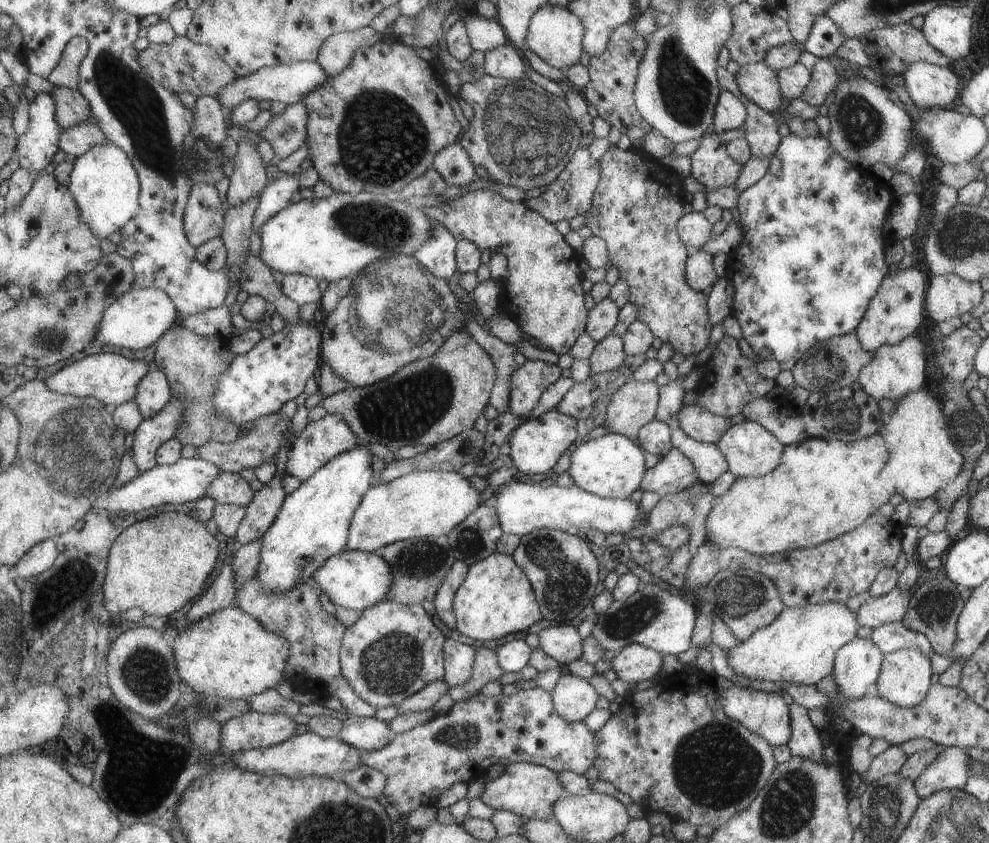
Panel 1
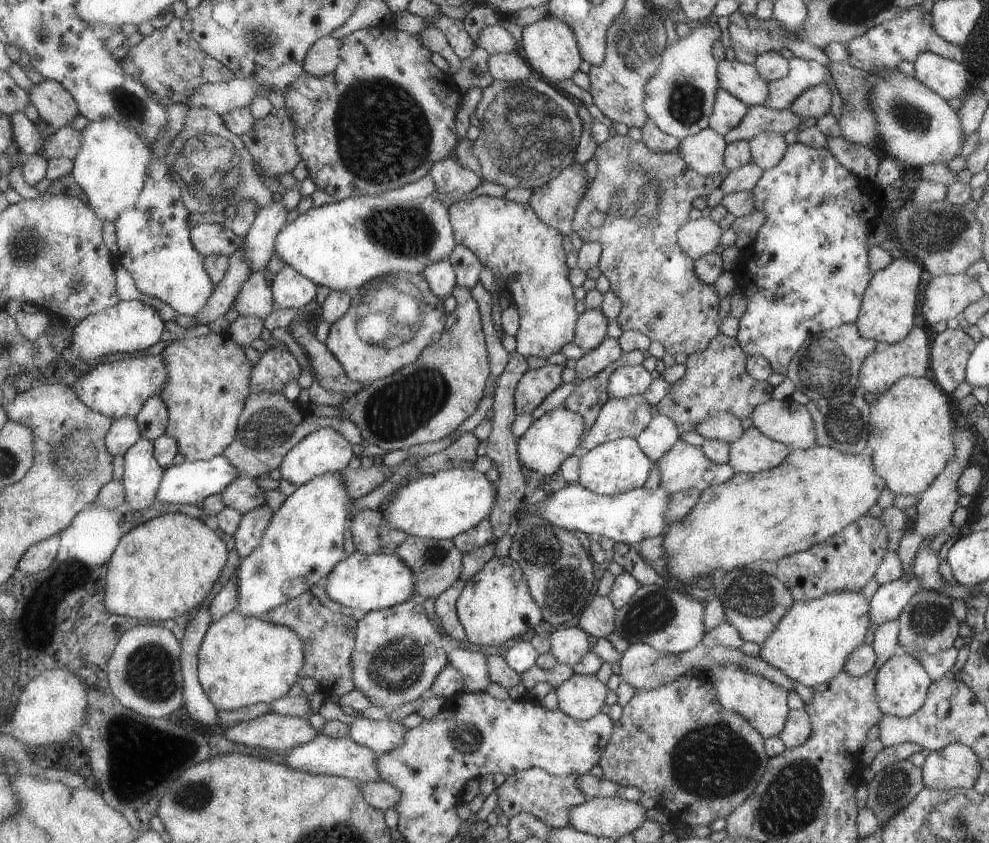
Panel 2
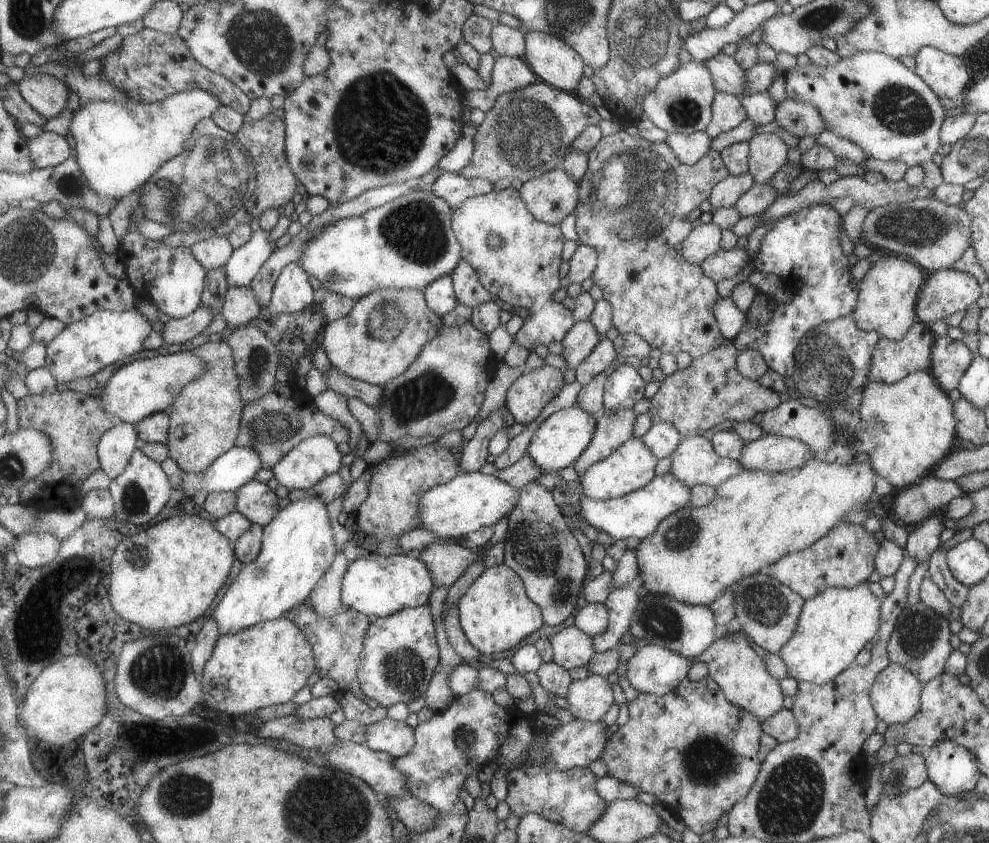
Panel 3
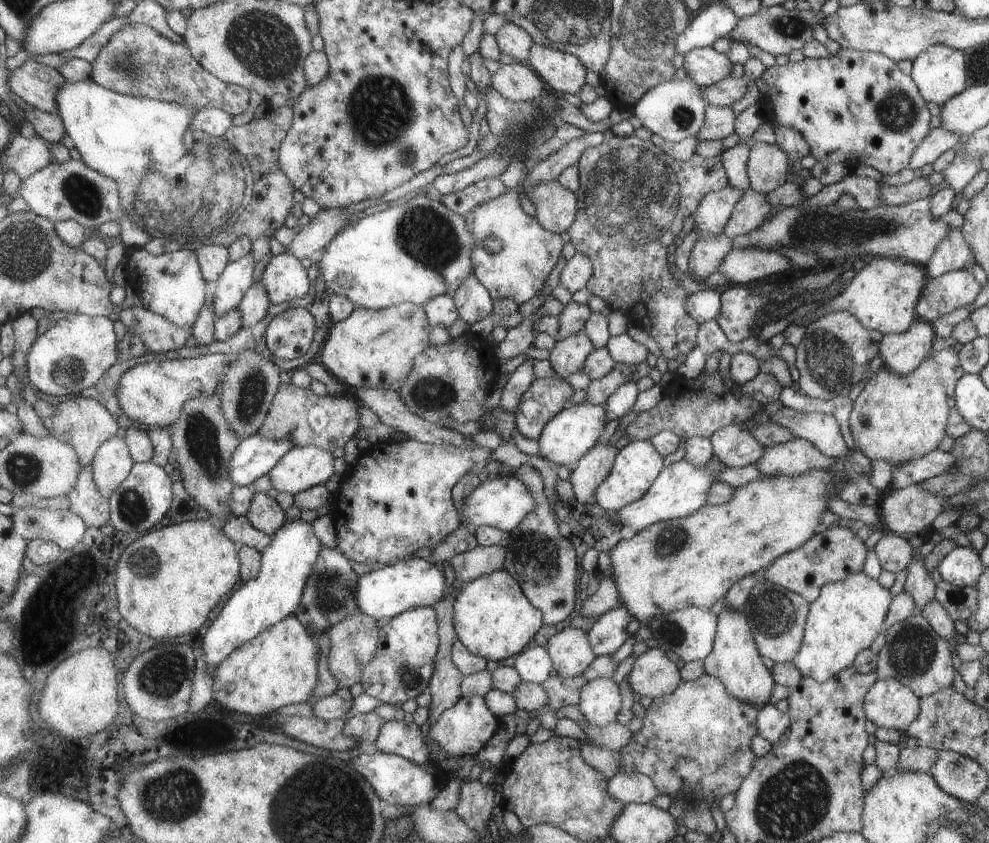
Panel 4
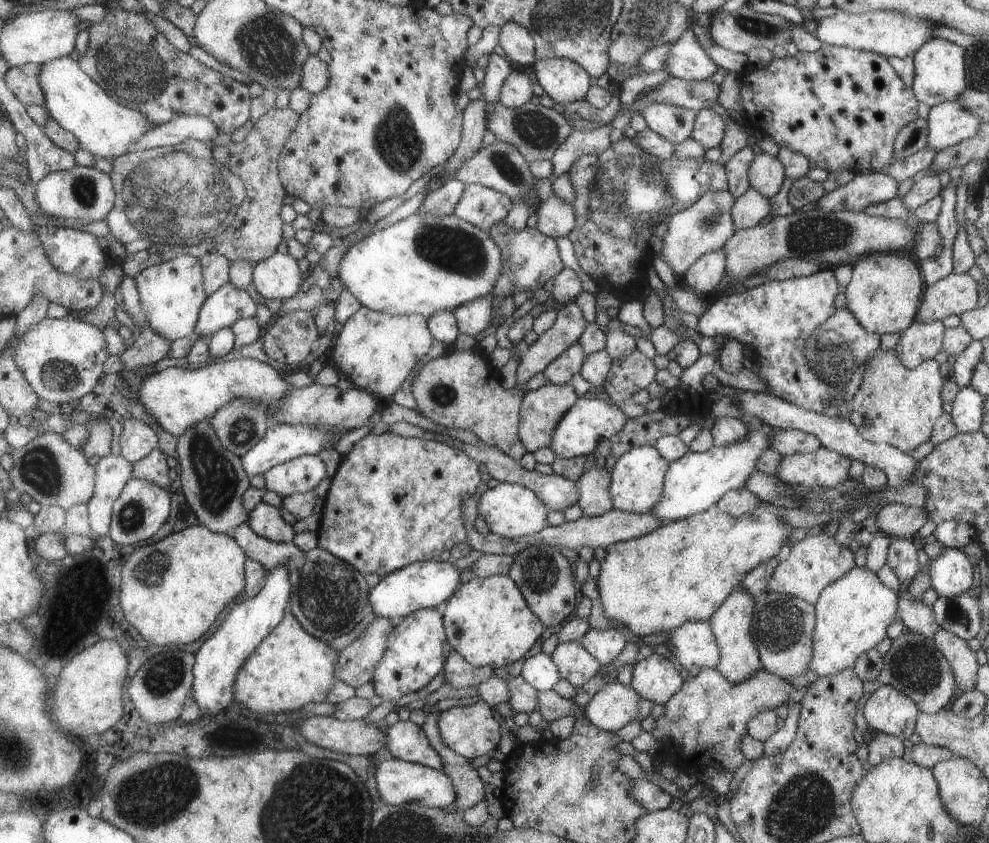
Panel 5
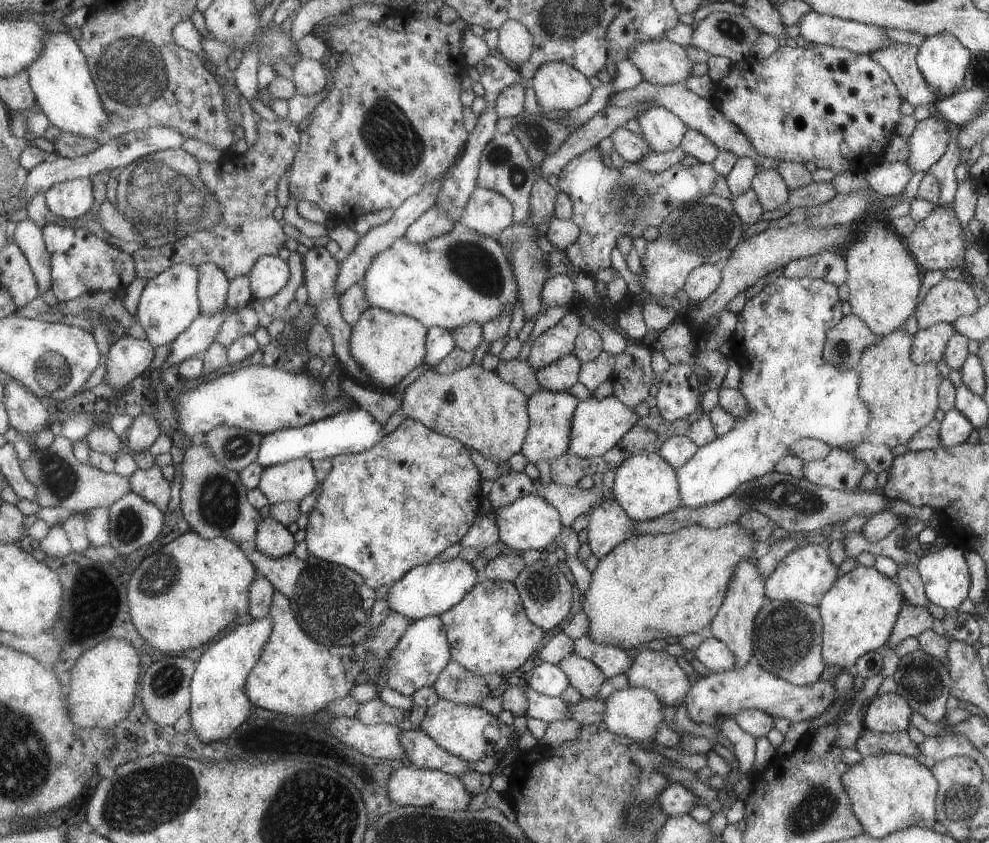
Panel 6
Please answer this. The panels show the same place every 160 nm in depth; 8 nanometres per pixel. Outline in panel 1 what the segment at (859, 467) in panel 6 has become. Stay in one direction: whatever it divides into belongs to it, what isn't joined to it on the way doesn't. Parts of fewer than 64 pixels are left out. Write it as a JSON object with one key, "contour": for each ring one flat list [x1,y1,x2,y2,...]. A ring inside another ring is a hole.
{"contour":[[743,421,729,426,721,439,715,442,715,448,719,450,719,454,723,454,727,462,727,472,734,478,767,475,767,472,778,467,783,447,773,434,769,434,765,428,752,421]]}

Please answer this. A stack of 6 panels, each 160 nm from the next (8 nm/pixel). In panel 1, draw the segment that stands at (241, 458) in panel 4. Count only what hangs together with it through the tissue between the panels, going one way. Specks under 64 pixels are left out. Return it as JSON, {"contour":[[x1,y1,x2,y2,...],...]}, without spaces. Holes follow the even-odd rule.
{"contour":[[196,456,191,459,181,458,173,465,158,465,147,472,141,472,135,480,127,482,125,486,112,490,107,498,107,512,135,513,147,508,159,509,164,504,181,505,185,502,199,501,207,494,211,482,221,474,213,462,202,460]]}

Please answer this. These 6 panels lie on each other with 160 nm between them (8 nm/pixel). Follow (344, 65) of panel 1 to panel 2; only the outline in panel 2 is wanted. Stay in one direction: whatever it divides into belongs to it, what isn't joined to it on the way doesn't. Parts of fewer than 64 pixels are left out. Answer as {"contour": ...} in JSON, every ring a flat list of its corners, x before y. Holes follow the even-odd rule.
{"contour":[[330,36,321,38,308,53,305,72,315,77,332,74,341,62,341,48,343,40]]}

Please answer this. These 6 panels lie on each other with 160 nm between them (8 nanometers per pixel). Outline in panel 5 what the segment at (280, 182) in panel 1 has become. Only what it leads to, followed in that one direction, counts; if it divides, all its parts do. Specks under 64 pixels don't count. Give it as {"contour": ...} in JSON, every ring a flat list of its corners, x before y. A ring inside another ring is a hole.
{"contour":[[231,281,207,297,203,304,193,338,209,337,238,320,255,317,257,304,246,289,238,289]]}

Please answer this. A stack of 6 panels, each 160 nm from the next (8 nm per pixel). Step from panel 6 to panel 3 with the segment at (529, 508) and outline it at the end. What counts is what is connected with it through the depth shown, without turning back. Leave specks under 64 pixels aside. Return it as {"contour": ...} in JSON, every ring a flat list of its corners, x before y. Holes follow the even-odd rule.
{"contour":[[478,471,460,472,449,483,432,488,422,496,420,517,423,528,435,533,438,538,457,539,477,531,479,527,492,527,499,519,514,510,519,498,519,490,493,475,484,475]]}

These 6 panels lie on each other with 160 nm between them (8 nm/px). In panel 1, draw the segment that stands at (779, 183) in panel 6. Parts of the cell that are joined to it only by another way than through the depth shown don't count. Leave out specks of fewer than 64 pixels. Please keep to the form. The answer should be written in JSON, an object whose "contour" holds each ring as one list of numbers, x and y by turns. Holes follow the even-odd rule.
{"contour":[[747,102,747,119,741,130,744,140,750,148,750,157,772,156,781,143,777,134,778,123,771,113,758,108,753,102]]}

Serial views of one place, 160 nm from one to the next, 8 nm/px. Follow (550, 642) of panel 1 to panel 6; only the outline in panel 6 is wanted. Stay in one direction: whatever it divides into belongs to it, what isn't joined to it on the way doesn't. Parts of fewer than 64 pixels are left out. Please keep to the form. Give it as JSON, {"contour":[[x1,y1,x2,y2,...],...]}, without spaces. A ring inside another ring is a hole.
{"contour":[[572,652,562,658,557,666,565,673,568,684,577,690,583,699,595,697,601,683,606,679,590,660,582,659]]}

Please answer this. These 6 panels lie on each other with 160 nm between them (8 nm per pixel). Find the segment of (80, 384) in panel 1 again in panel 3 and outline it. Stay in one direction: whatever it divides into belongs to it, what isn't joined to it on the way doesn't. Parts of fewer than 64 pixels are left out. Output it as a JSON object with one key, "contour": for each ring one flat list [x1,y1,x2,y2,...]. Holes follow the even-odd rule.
{"contour":[[189,351,140,359,125,364,110,377,107,386,103,386,103,396,99,396,99,402,115,421,137,425,155,412,168,412,179,392,191,380,203,376,203,372,207,372,205,362,199,356,189,354]]}

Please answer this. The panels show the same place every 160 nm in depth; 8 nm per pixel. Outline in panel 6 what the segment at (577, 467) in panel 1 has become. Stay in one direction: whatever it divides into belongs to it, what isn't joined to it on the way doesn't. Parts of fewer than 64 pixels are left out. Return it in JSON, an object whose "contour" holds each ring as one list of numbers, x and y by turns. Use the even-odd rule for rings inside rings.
{"contour":[[635,453,614,470,614,500,632,521,657,519,681,506,675,469,658,453]]}

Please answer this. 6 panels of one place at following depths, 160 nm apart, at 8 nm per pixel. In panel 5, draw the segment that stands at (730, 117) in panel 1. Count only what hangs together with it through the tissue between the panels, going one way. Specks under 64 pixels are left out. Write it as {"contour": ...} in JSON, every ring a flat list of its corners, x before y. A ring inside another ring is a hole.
{"contour":[[705,107,697,111,697,118,694,119,694,128,689,138,699,142,707,150,717,147,722,142,725,130,724,117,710,107]]}

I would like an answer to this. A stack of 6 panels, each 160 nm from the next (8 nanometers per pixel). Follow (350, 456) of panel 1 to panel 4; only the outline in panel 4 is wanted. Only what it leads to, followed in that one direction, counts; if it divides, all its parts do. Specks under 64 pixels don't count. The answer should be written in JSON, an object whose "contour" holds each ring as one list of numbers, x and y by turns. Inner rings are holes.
{"contour":[[301,517,286,521,273,534,271,544,262,553,262,568,259,576,235,590,205,634,201,651,207,664,207,672,212,677,217,672,219,664,227,656,231,656,237,648,253,640,263,630,275,626,287,616,296,613,299,604,304,600,305,584,312,578,313,568,323,548,325,546,317,538,311,523,304,522]]}

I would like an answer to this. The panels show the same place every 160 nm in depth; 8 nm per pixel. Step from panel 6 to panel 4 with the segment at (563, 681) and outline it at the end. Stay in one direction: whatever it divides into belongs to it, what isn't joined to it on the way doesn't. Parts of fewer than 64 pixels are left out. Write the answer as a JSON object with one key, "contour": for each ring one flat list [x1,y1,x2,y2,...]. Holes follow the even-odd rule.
{"contour":[[535,645,519,652,512,668,519,674,521,681,539,685,549,676,552,664,545,646]]}

